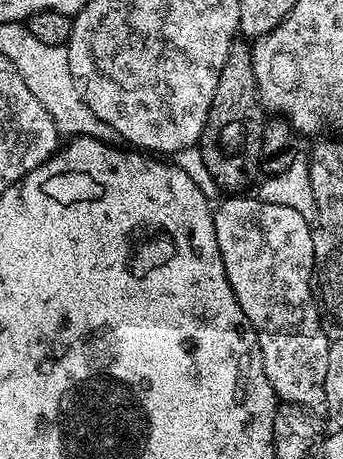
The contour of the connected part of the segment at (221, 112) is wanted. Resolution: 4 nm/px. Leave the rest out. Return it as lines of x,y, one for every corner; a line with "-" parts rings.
240,38
233,40
230,54
226,54
226,63
222,66
222,74
218,74
218,87
214,89
214,98
210,102
206,126
198,145
210,178
216,183
217,189
225,188
228,194
243,193
252,175
257,175
266,123
265,109
256,95
252,49
243,42

